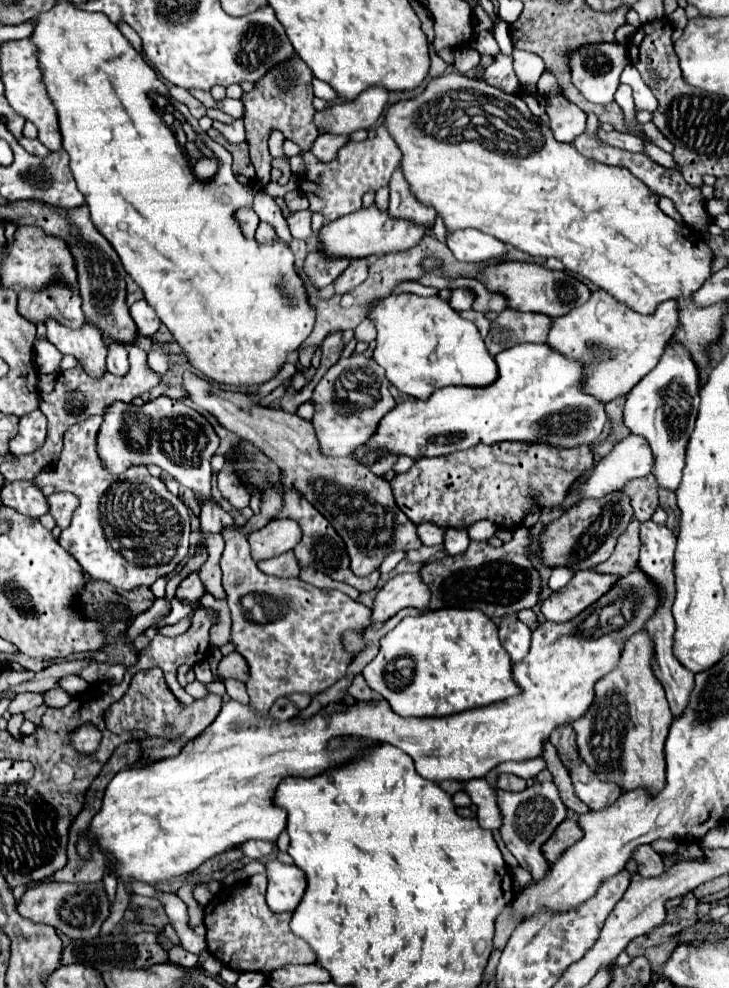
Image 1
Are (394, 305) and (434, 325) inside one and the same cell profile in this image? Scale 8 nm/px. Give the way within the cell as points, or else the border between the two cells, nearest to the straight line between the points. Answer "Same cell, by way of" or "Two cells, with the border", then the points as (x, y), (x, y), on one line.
Same cell, by way of (409, 323), (429, 323)

